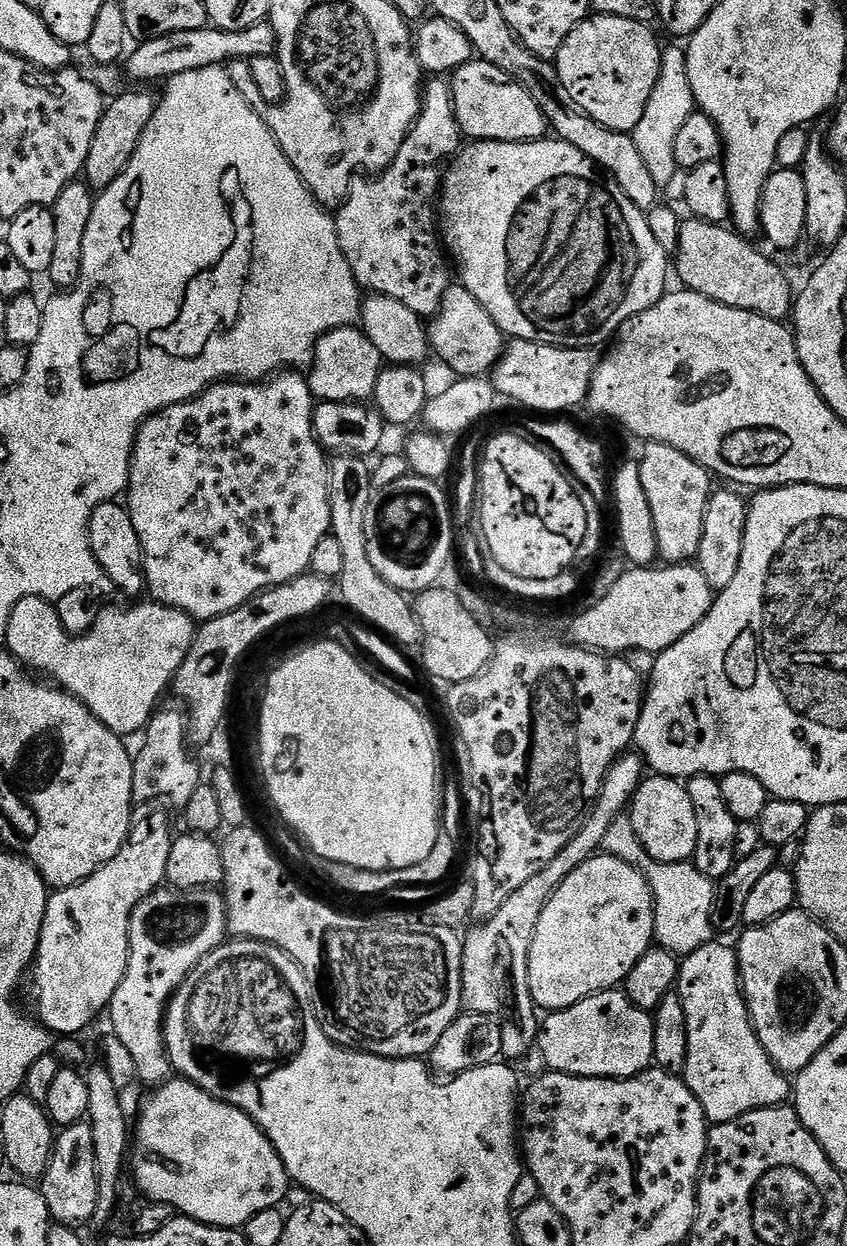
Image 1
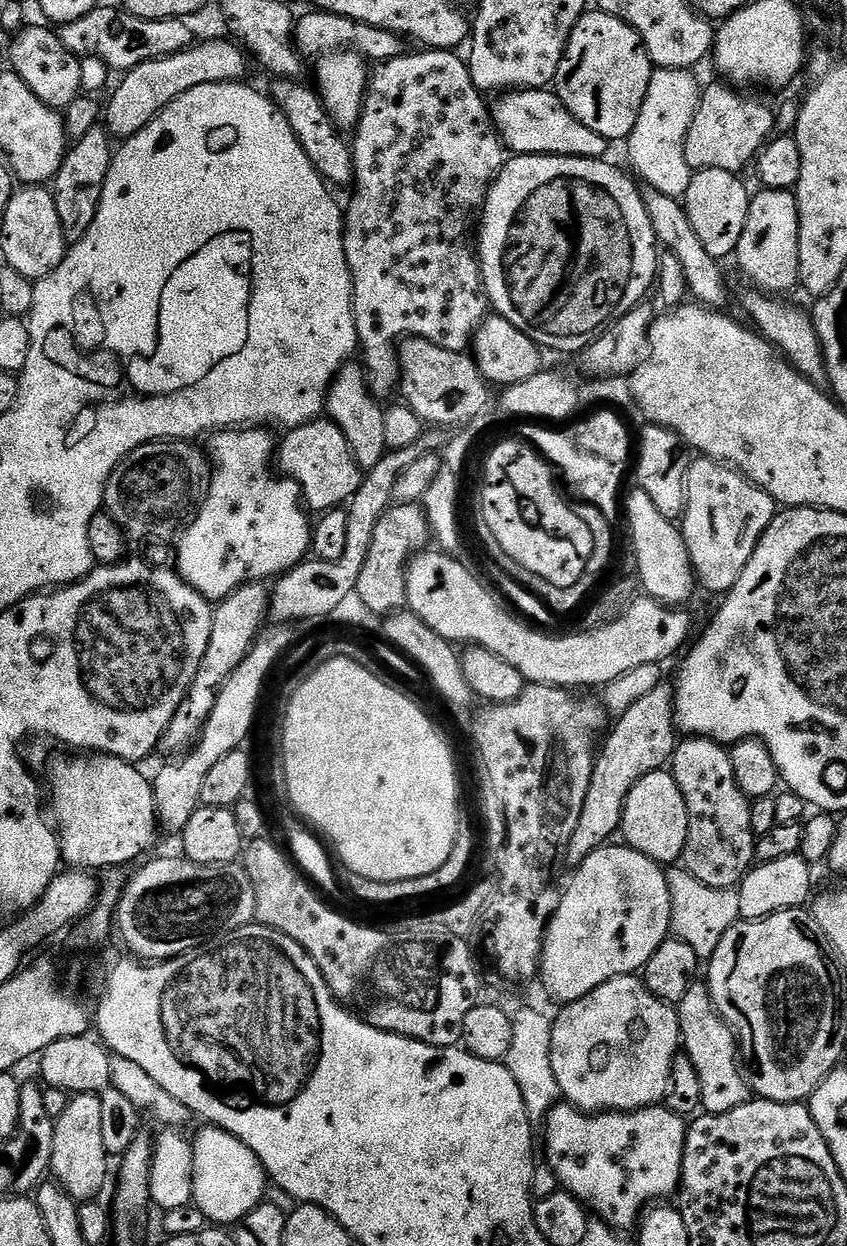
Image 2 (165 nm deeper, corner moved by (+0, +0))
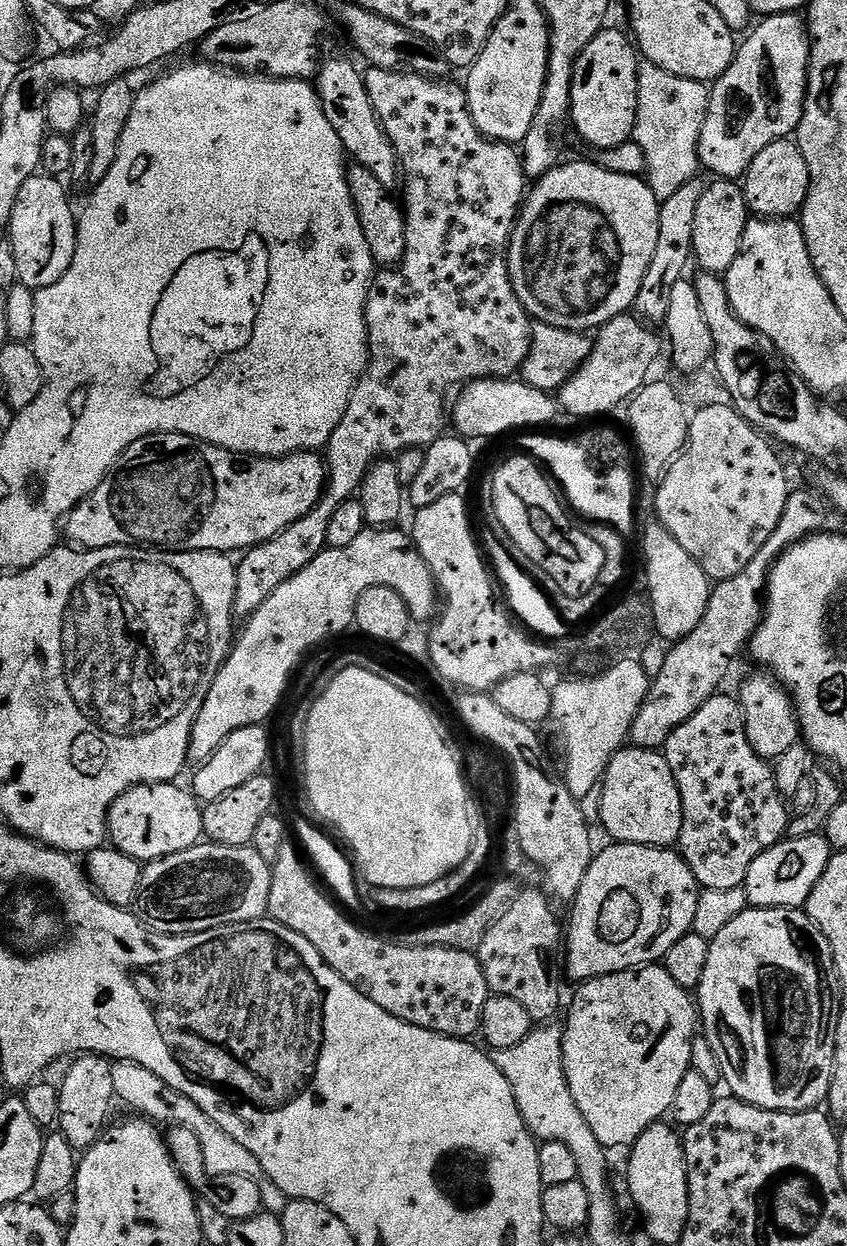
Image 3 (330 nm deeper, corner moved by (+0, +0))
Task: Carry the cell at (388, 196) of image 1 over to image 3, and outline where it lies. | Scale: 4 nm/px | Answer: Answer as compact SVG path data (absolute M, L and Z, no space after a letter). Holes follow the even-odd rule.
M369 67L364 72L364 81L366 90L370 94L370 102L374 102L374 110L386 130L386 138L390 138L390 146L394 146L394 154L400 163L402 189L404 188L402 207L406 224L406 254L403 262L397 264L395 268L380 270L373 275L366 302L368 364L364 367L364 373L360 375L360 380L356 384L354 394L350 398L350 406L346 406L346 414L342 414L342 422L338 422L338 430L334 430L334 434L328 439L326 445L328 483L324 485L324 494L306 518L294 522L272 540L267 540L265 544L258 544L255 548L247 549L239 557L236 564L236 593L234 594L234 613L237 617L249 618L255 615L258 608L262 606L262 602L266 602L266 598L270 598L270 594L274 594L274 590L278 590L278 586L282 586L282 582L286 582L294 574L301 572L319 552L324 551L326 526L330 526L330 517L334 515L334 510L338 510L338 506L342 506L342 502L353 499L359 493L360 483L364 481L373 464L377 464L379 460L395 458L401 452L411 448L427 449L428 445L445 435L444 420L446 424L448 391L452 387L455 389L457 386L471 384L473 380L506 380L515 377L523 369L524 359L532 349L534 321L522 306L522 302L518 302L518 294L514 294L514 286L510 282L508 273L508 243L516 225L516 217L520 214L520 205L524 203L526 195L526 177L521 153L513 145L490 140L480 133L478 126L474 126L474 118L468 109L467 91L461 85L459 88L456 84L444 84L448 82L440 78L373 67Z

